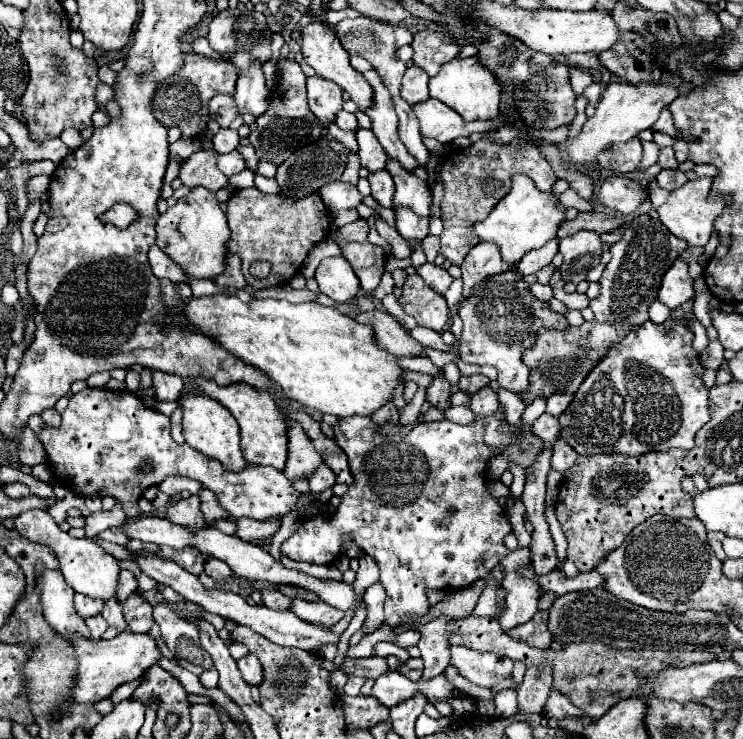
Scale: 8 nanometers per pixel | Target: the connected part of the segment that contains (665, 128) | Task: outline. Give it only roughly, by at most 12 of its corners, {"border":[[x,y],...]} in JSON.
{"border":[[667,108],[661,112],[659,130],[674,138],[684,139],[674,126],[672,114]]}

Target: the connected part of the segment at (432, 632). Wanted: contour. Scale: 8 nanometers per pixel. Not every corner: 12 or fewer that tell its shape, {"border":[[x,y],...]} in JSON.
{"border":[[438,616],[414,630],[422,634],[422,680],[440,676],[450,662],[448,624]]}

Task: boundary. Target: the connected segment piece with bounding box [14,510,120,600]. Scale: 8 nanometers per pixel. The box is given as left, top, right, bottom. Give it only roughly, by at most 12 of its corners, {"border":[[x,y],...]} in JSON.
{"border":[[44,510],[14,518],[56,554],[64,580],[90,598],[116,596],[118,560],[60,530]]}

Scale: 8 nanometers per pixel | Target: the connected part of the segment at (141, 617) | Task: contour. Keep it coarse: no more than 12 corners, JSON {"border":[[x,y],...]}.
{"border":[[142,598],[142,610],[124,610],[130,632],[148,632],[154,624],[152,606]]}

